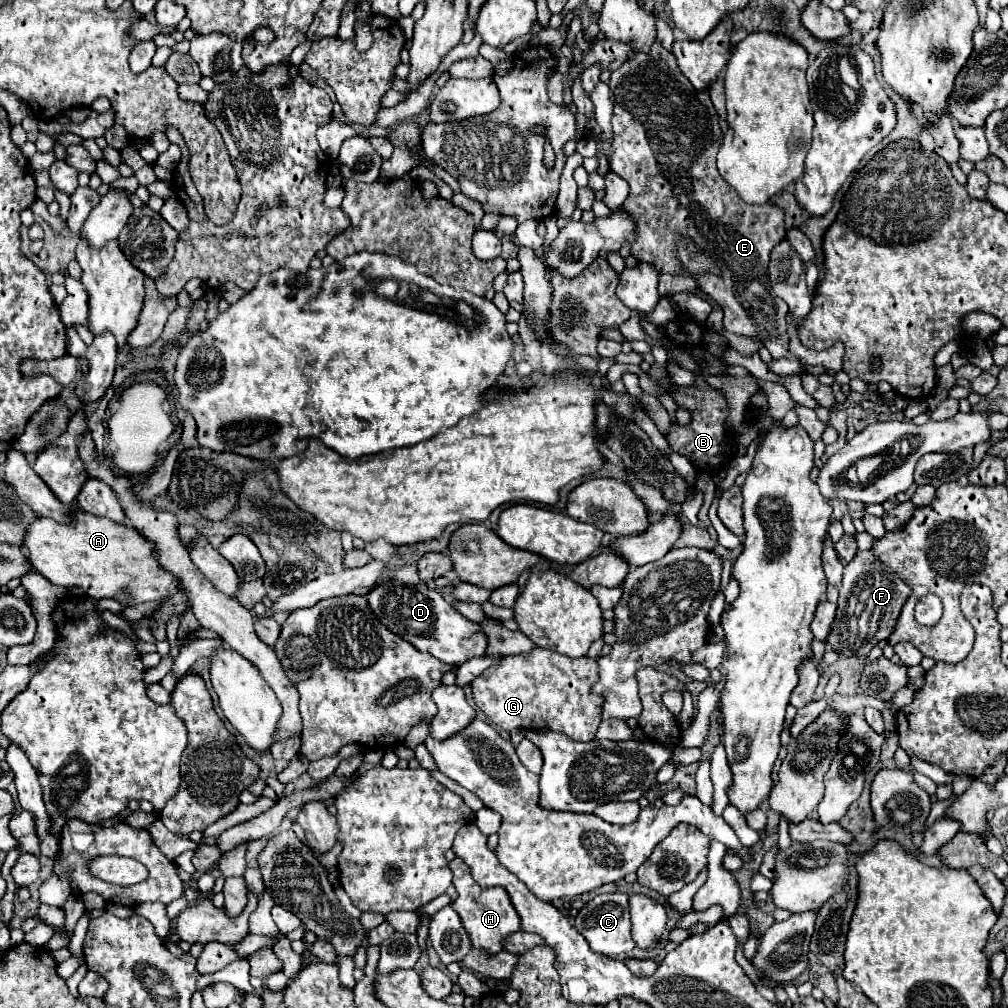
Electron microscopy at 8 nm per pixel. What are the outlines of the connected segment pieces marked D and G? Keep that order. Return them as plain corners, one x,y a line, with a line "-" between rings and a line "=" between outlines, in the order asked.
390,580
380,584
368,592
368,604
372,612
382,620
386,628
394,634
410,642
420,652
430,652
444,664
460,666
474,656
486,654
486,634
478,622
466,620
452,604
444,600
444,596
432,590
426,582
404,584
398,580
=
534,648
530,654
516,654
506,656
498,664
486,668
478,678
472,680
472,696
490,722
498,724
506,732
514,728
522,730
554,730
560,734
566,734
572,740
578,742
590,742
596,734
596,728
600,724
600,706
602,698
592,696
590,688
598,682
598,662
596,658
570,658
562,656
558,652
550,652
546,648

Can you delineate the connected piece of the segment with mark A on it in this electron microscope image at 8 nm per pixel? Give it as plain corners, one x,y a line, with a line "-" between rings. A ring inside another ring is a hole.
78,512
74,516
74,524
60,524
52,518
38,518
28,526
26,542
24,546
30,552
30,562
36,572
46,576
52,584
58,586
78,586
82,588
90,598
102,600
102,598
114,598
122,606
130,604
142,604
142,602
156,602
170,594
170,588
174,586
174,574
166,572
156,558
156,548
150,544
136,528
126,524
112,524
112,520
92,516
86,512

